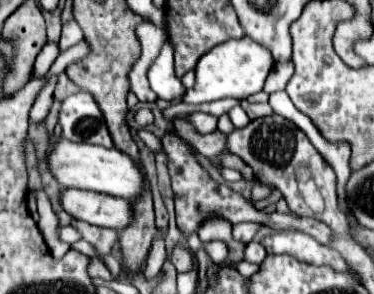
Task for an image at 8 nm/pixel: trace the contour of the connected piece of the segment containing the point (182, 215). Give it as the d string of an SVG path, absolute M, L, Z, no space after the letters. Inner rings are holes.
M165 135L163 149L165 149L167 157L169 157L169 175L171 175L171 187L173 187L173 193L175 193L176 222L185 239L189 239L193 233L197 233L199 227L207 219L213 219L213 217L221 217L221 219L229 221L231 225L253 221L253 223L267 225L271 229L297 229L297 231L305 231L305 233L309 233L313 239L317 239L323 245L327 245L327 241L331 239L329 227L325 223L317 221L317 219L257 211L251 205L251 201L243 199L243 195L239 195L237 191L229 189L227 185L215 183L207 175L207 171L201 169L201 165L195 161L195 157L189 153L189 149L185 145L181 145L181 141L175 135Z

